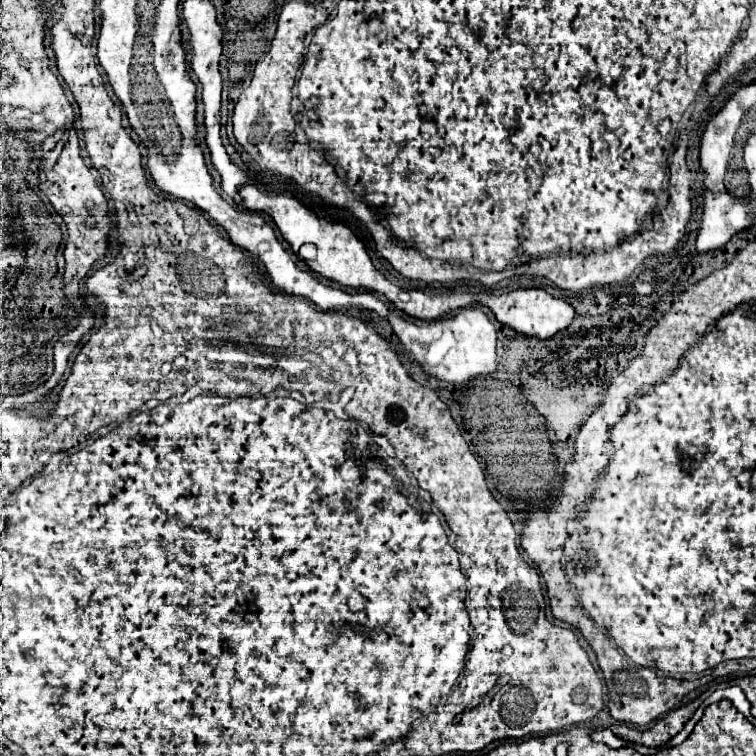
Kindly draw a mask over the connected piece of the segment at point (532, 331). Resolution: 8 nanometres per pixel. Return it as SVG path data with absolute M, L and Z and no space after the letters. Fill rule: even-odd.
M517 289L517 291L503 293L503 295L482 296L479 294L477 296L474 295L474 297L476 299L477 297L481 297L480 303L483 305L485 303L495 313L497 321L513 327L515 331L519 331L523 335L531 335L531 337L539 337L539 339L549 339L555 333L567 329L569 323L575 317L575 309L567 301L561 299L561 303L559 303L559 299L555 299L553 295L547 295L541 289ZM559 305L561 305L561 313L557 311ZM557 319L561 319L561 321L557 321Z

